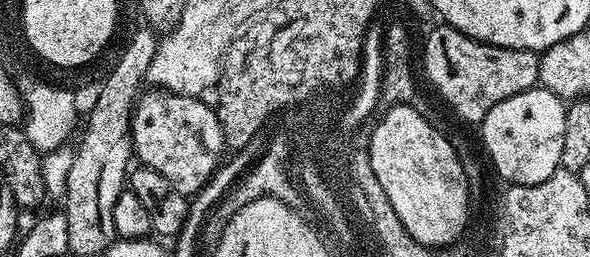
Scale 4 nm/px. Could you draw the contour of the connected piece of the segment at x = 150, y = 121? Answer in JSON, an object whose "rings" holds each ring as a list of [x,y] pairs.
{"rings":[[[149,90],[149,95],[141,96],[132,114],[132,150],[135,158],[143,166],[154,169],[154,173],[162,173],[178,193],[195,197],[212,179],[216,166],[220,163],[220,154],[226,151],[224,134],[220,118],[211,106],[207,107],[203,98],[195,95],[179,95],[173,91]]]}

